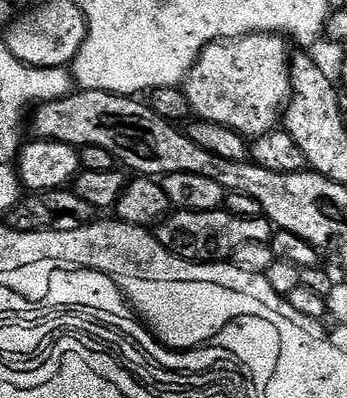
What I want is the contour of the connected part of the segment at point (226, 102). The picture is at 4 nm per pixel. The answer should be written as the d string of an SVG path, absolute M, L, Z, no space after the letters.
M248 33L211 43L184 82L191 114L228 127L247 139L262 137L279 128L292 92L289 48L287 38L276 33Z

